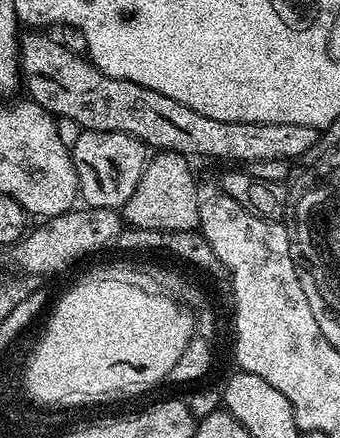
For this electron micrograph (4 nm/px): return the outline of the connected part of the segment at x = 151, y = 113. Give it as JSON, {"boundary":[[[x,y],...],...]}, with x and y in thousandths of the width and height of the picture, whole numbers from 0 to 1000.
{"boundary":[[[71,73],[59,82],[56,94],[56,123],[59,123],[59,174],[65,176],[74,208],[85,212],[82,224],[112,237],[126,253],[156,267],[203,267],[232,281],[241,297],[259,299],[341,299],[344,304],[368,304],[388,308],[397,317],[412,317],[421,326],[432,329],[435,338],[453,340],[459,347],[506,345],[524,354],[544,354],[571,358],[588,354],[597,363],[671,363],[671,374],[679,377],[732,377],[744,368],[765,363],[768,368],[826,368],[841,363],[865,368],[879,363],[888,354],[903,354],[918,342],[921,347],[935,338],[938,311],[944,306],[941,292],[912,290],[909,285],[850,285],[847,281],[712,281],[709,276],[638,276],[626,267],[603,267],[591,258],[579,258],[568,249],[556,249],[556,240],[532,240],[532,231],[509,231],[509,221],[485,221],[485,212],[462,212],[462,203],[438,203],[426,194],[403,194],[376,180],[347,180],[344,176],[321,176],[306,162],[297,162],[268,137],[250,132],[238,121],[235,126],[185,103],[179,96],[126,78],[126,75],[79,75]]]}

